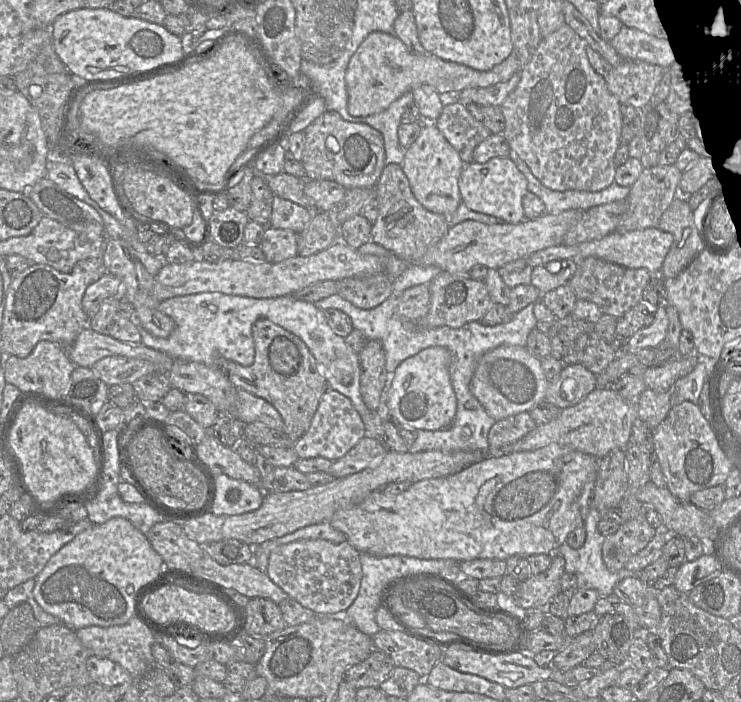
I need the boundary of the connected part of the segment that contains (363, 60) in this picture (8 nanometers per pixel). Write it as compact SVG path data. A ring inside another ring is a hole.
M374 31L360 44L347 67L348 111L354 117L381 113L403 94L421 85L431 86L446 99L466 88L483 88L506 82L518 68L519 60L514 51L491 70L479 71L433 54L415 54L394 33Z

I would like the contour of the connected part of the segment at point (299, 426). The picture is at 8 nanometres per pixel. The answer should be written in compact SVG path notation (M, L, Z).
M260 318L252 325L254 341L254 361L250 366L242 366L224 357L215 358L215 367L221 370L236 388L244 389L265 399L280 413L286 436L296 442L310 428L328 383L320 371L314 356L305 343L272 321Z

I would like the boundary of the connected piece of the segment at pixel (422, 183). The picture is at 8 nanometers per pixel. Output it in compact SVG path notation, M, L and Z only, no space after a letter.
M422 120L422 124L420 135L405 151L401 166L416 200L430 212L450 216L461 203L458 180L465 164L434 123Z

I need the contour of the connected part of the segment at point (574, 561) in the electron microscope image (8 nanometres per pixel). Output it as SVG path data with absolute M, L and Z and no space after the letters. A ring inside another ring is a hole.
M590 507L587 517L584 521L586 537L583 545L577 549L573 549L565 542L557 549L556 553L564 558L564 570L576 576L576 589L594 589L598 596L609 596L613 593L614 586L626 577L638 577L639 572L633 572L626 568L618 571L610 571L603 563L601 556L601 547L604 536L599 533L597 525L600 521L600 512Z

